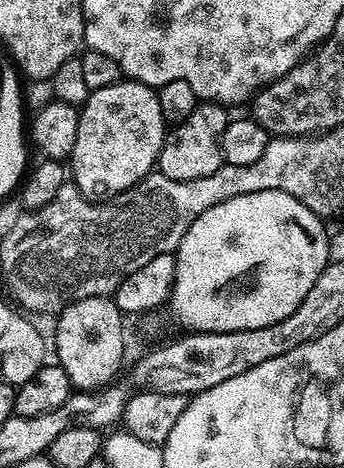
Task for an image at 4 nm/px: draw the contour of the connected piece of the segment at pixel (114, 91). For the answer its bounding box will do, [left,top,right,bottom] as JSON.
[69,78,165,202]

